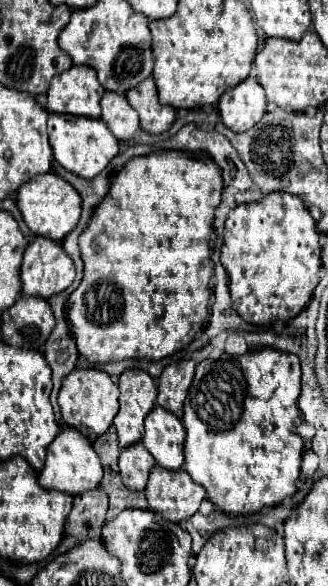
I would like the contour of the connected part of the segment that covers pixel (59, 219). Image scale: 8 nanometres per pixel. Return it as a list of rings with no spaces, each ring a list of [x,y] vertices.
[[[49,171],[45,175],[35,175],[33,179],[29,179],[27,183],[21,185],[21,189],[17,191],[17,207],[19,207],[27,227],[35,235],[43,235],[43,237],[51,235],[49,239],[61,241],[79,221],[81,197],[77,195],[77,191],[73,191],[73,187],[69,187],[69,183],[65,183],[65,179],[61,179],[57,173]]]

